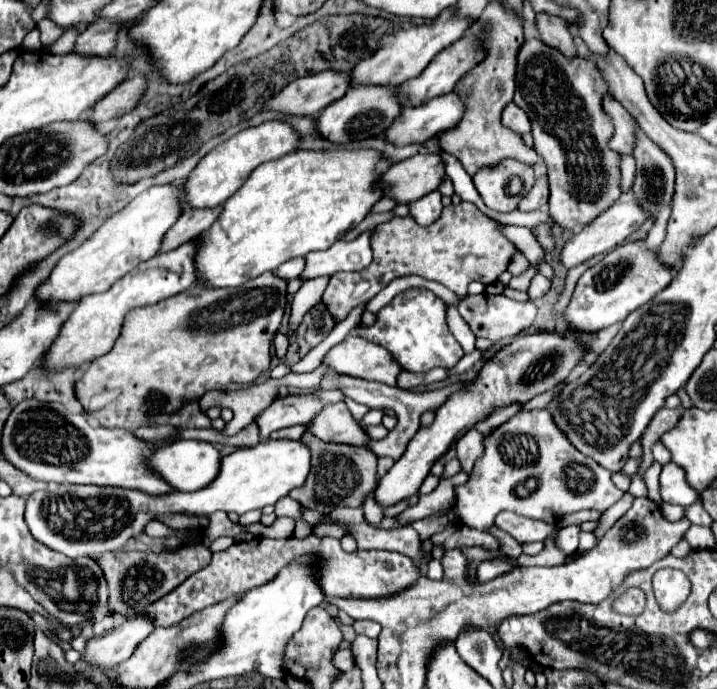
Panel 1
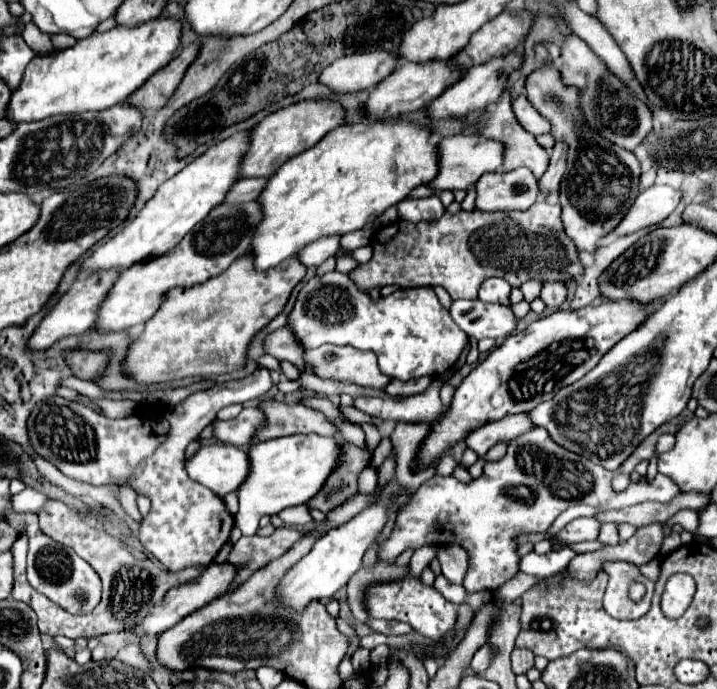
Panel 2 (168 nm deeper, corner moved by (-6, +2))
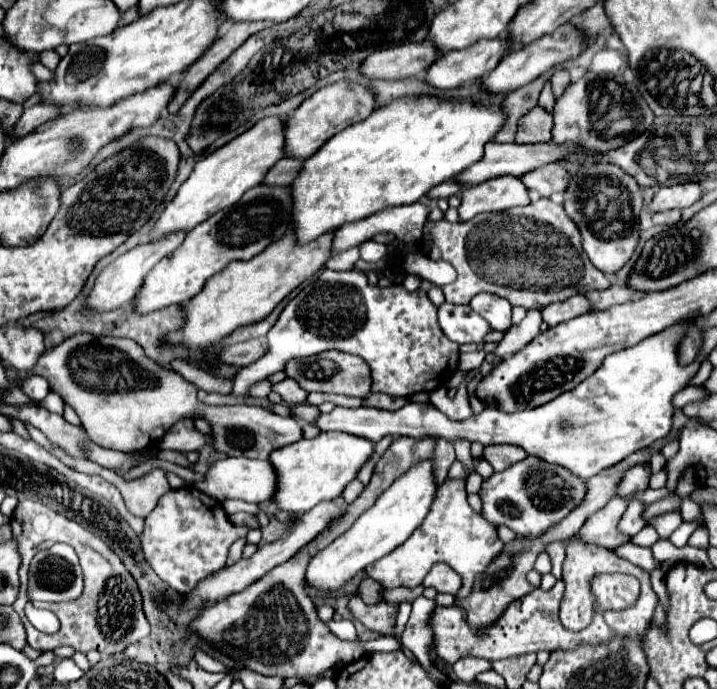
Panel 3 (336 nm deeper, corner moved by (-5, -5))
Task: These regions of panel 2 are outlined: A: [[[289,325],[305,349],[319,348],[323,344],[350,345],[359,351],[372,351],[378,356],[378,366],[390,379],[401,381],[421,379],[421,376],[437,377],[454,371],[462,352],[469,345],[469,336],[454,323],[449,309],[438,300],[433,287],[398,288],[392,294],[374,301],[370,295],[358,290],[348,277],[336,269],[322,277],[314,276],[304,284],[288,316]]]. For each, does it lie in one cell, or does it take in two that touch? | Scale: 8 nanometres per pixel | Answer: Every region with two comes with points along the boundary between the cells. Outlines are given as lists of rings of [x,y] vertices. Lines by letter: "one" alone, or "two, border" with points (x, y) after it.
A: one

